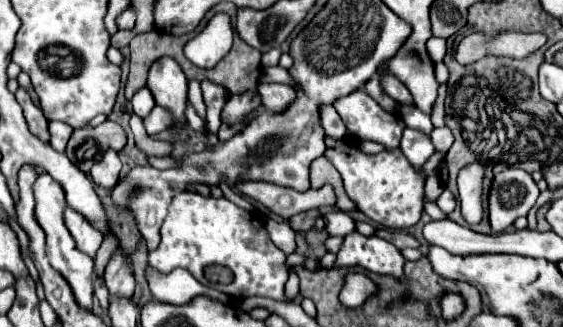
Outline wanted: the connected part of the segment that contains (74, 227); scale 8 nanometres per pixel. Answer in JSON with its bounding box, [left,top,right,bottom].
[65,208,103,256]

